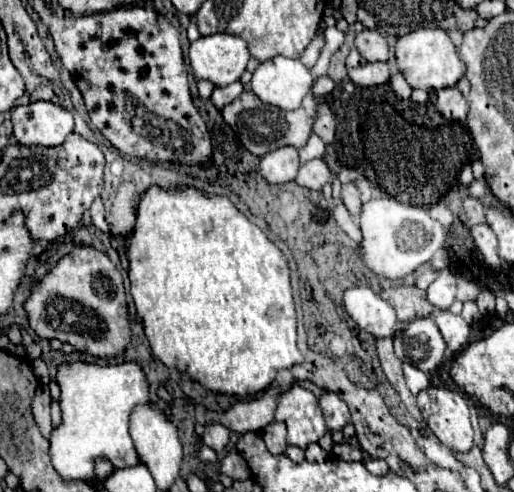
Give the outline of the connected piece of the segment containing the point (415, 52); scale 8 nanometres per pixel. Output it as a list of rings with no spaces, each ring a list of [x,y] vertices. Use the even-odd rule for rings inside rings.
[[[417,29],[397,39],[395,43],[397,69],[413,89],[443,89],[453,87],[465,73],[465,65],[457,55],[455,45],[443,29]]]

